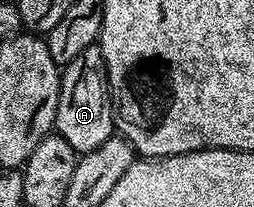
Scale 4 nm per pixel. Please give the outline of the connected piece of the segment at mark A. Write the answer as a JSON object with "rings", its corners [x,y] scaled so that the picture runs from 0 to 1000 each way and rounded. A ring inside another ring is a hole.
{"rings":[[[374,208],[331,227],[299,285],[283,285],[240,338],[236,478],[213,580],[224,657],[244,662],[268,710],[319,749],[378,729],[394,691],[453,657],[449,517],[433,502],[433,420],[417,401],[417,309],[398,213]]]}

